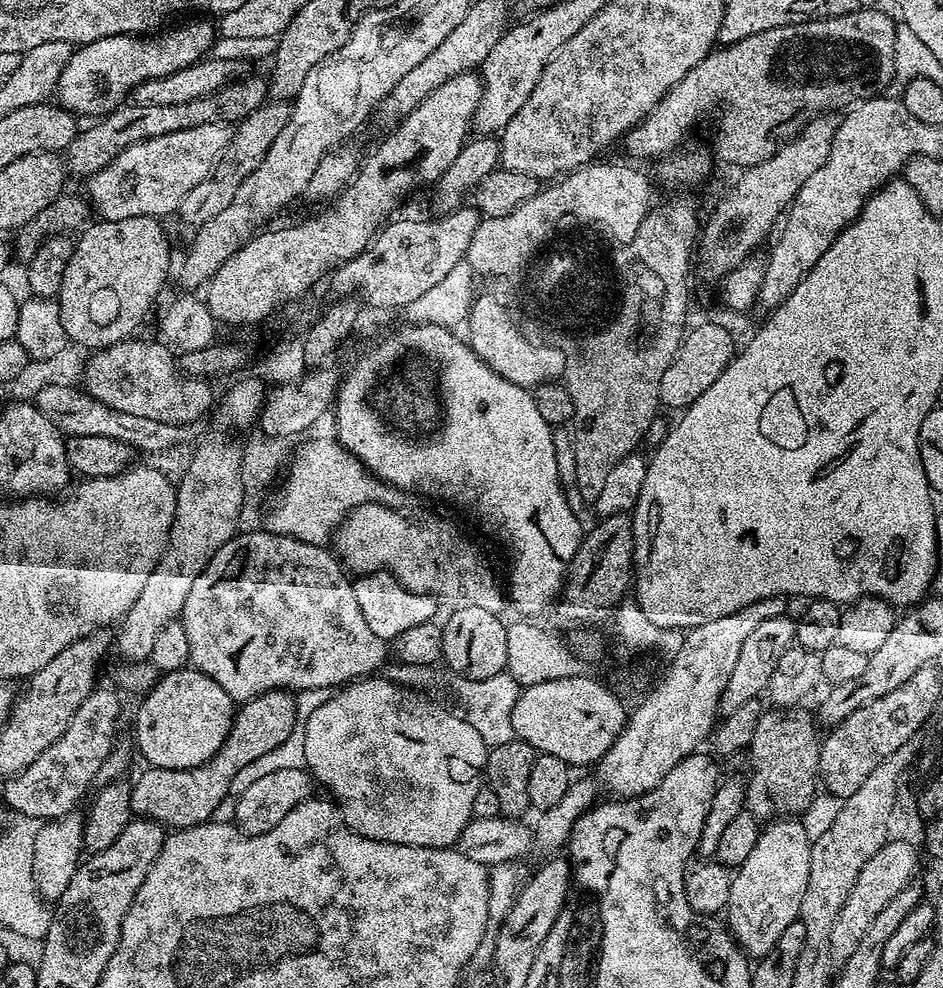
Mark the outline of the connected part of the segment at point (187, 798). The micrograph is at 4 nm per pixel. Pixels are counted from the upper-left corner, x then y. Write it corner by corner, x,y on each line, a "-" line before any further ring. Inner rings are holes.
291,691
267,692
253,700
243,701
235,709
230,734
226,738
226,742
209,760
193,768
145,767
145,772
137,780
134,780
132,784
133,813
140,818
158,820
172,830
193,828
199,824
209,823
215,808
218,806
218,802
222,802
229,796
230,782
234,778
234,774
238,774
238,770
242,770
242,766
247,766
249,762
254,762
254,758
262,758
262,754
276,749
277,746
282,746
282,742
286,742
286,738
290,738
290,734
297,722
296,698

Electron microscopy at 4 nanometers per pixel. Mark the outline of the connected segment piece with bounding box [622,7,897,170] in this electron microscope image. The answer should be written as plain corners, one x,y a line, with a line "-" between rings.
879,7
867,8
838,18
778,26
717,47
664,95
641,124
624,135
622,147
640,160
665,157
681,143
680,134
684,129
692,121
699,120
700,111
705,110
710,116
719,111
716,116
720,121
719,153
716,156
719,163
733,164
736,170
743,170
758,162
766,162
766,158
774,155
780,145
787,144
800,133
813,116
847,110
859,101
881,95
887,89
895,74
897,21
880,11

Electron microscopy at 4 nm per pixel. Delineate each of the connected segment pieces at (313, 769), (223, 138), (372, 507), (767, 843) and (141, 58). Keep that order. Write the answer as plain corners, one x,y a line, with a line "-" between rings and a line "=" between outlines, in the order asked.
365,678
341,687
333,693
326,702
310,714
310,718
303,721
306,730
306,768
311,772
313,781
325,788
327,795
331,797
337,808
344,816
344,821
350,830
354,830
359,836
365,836
378,842
390,842
402,846
426,846
427,848
450,848
459,841
462,830
473,819
472,807
474,798
482,786
482,773
488,762
488,745
482,740
477,730
470,726
470,722
456,716
448,708
435,704
431,695
417,690
411,686
403,688
392,680
376,680
380,678
=
230,124
194,126
190,130
177,130
175,134
162,134
162,138
143,140
122,150
110,166
87,177
86,196
95,215
102,220
121,220
139,216
165,218
171,212
172,215
179,213
182,198
212,173
212,167
228,149
233,131
=
363,504
339,521
334,532
335,555
349,573
388,572
406,590
431,596
456,608
478,606
503,613
506,592
484,556
456,524
440,516
411,520
386,504
=
776,818
761,827
754,850
735,869
726,909
726,927
745,956
759,958
770,954
782,930
799,920
806,882
810,882
811,853
812,841
799,819
=
196,19
200,20
180,24
169,32
160,30
155,34
111,36
79,45
62,70
58,85
59,103
77,117
103,118
125,103
142,82
166,78
176,70
197,64
211,53
208,51
218,40
218,28
213,21
212,24
208,21
211,19

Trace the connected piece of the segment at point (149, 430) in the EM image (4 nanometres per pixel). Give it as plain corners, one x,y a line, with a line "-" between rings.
46,384
35,395
34,402
44,413
57,420
60,431
67,437
93,435
95,437
116,438
118,441
131,445
138,452
140,450
162,452
175,444
178,432
180,432
179,427
175,424
157,422
152,418
123,413
114,407
106,406
77,385

